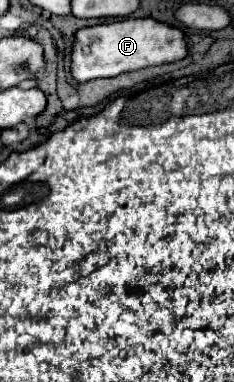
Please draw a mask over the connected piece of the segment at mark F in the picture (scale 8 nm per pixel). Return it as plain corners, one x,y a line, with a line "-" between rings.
127,18
127,20
81,28
75,34
75,44
71,54
71,74
77,82
113,78
131,70
179,62
187,58
187,52
189,52
189,44
183,30
159,22
155,18

